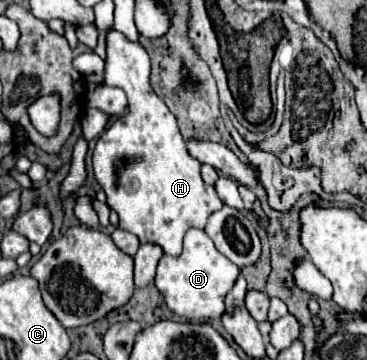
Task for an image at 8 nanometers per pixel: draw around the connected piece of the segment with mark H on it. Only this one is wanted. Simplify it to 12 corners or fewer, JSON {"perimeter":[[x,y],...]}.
{"perimeter":[[105,33],[129,107],[97,139],[119,227],[179,255],[223,203],[203,183],[151,63]]}

